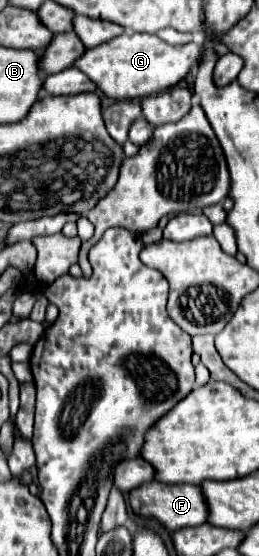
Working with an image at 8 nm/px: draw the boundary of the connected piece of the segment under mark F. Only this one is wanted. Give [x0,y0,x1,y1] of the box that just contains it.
[128,482,206,532]

